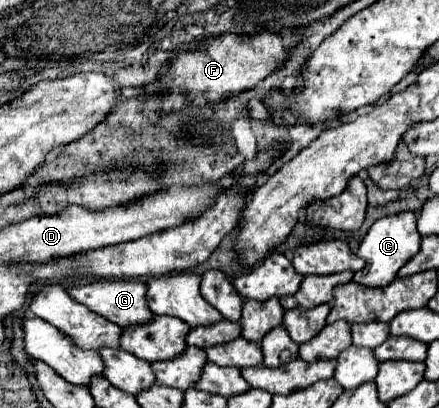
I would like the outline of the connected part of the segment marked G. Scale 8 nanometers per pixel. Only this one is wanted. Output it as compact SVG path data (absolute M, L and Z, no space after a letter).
M100 278L94 280L90 284L82 284L82 286L68 286L66 288L68 294L78 300L80 304L86 304L92 312L108 318L110 322L128 328L128 326L136 326L136 324L146 324L154 318L154 314L150 312L148 304L146 304L146 284L140 280L112 280L112 278Z

